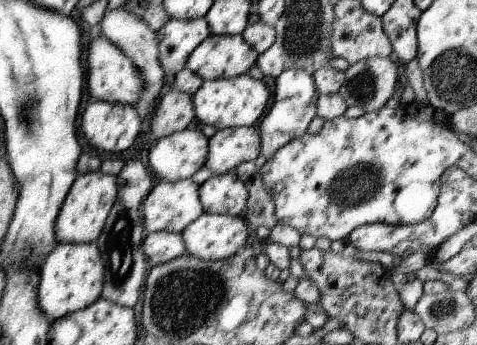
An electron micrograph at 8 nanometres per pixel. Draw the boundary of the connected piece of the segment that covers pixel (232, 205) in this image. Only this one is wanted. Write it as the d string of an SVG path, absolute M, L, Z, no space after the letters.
M235 171L213 175L199 185L204 212L242 216L246 208L248 190Z

